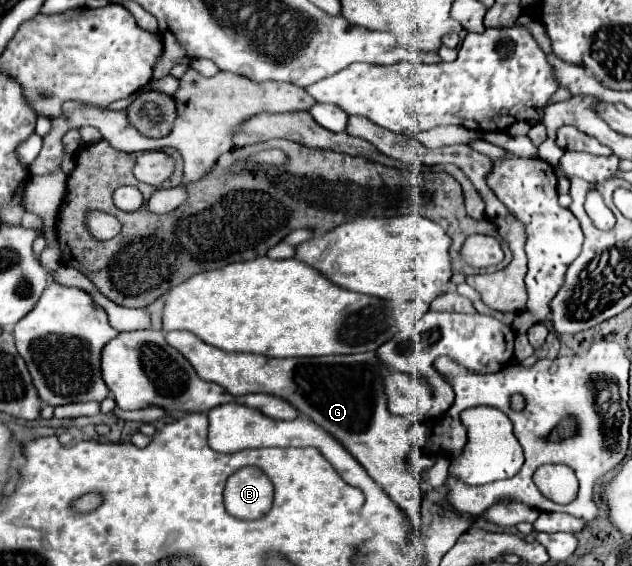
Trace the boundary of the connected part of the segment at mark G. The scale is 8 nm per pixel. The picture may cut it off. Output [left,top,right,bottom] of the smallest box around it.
[166,331,422,527]

